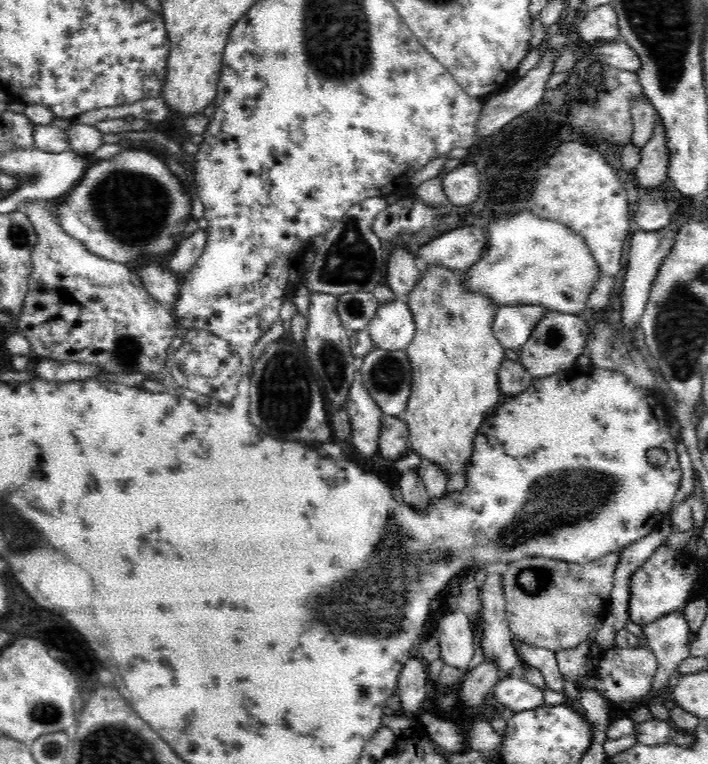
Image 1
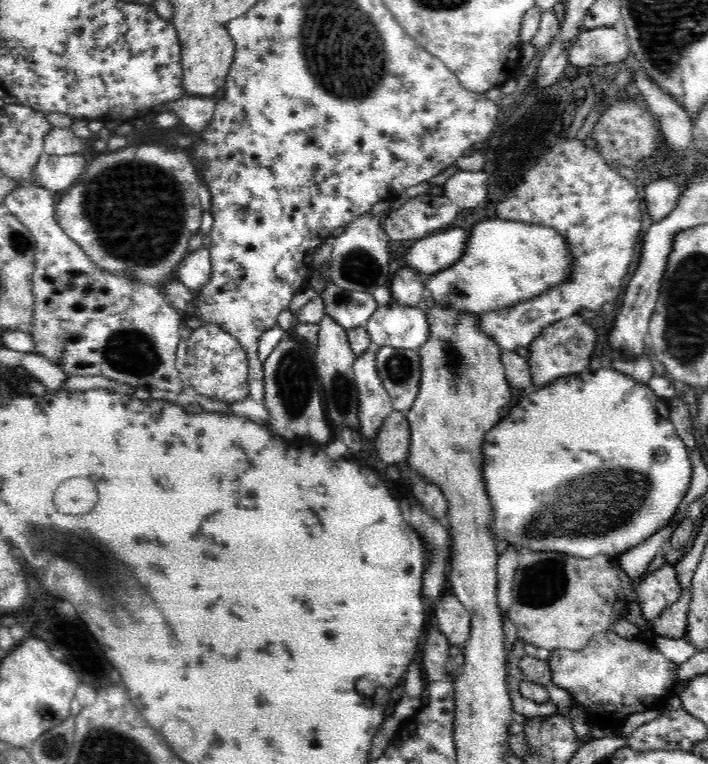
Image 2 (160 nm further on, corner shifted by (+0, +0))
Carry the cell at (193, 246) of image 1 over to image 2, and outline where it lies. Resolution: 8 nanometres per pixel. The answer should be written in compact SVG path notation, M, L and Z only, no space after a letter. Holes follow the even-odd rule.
M204 248L188 253L186 258L180 262L176 278L187 286L193 293L202 290L202 286L208 284L212 265L210 265L210 248Z

